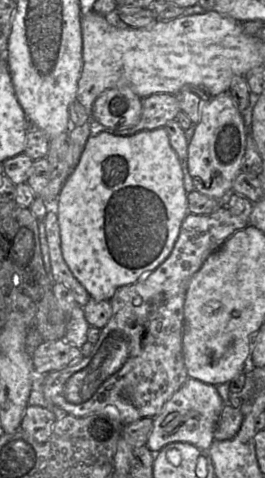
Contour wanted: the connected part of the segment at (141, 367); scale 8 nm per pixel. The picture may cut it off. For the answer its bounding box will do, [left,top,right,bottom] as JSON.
[42,205,249,425]

